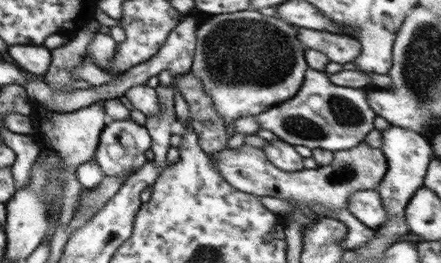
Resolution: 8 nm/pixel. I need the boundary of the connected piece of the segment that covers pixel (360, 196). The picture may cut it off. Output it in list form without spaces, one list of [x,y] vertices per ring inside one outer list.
[[[377,190],[359,191],[348,199],[347,209],[362,224],[376,230],[389,221],[389,214],[383,207],[380,192]]]

